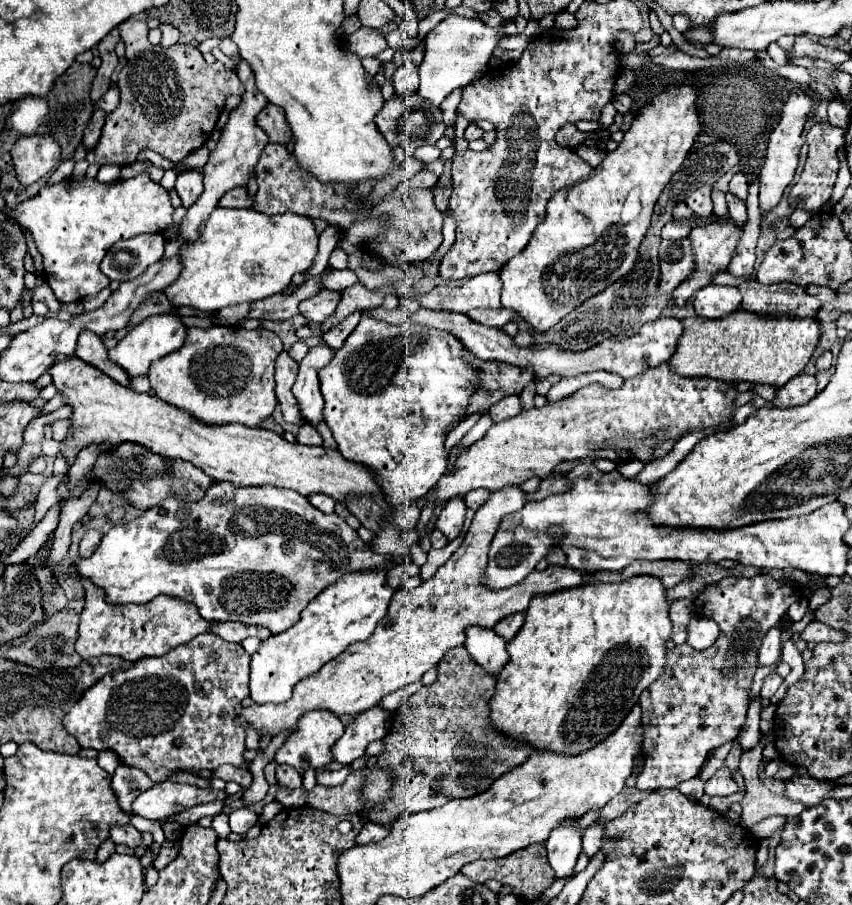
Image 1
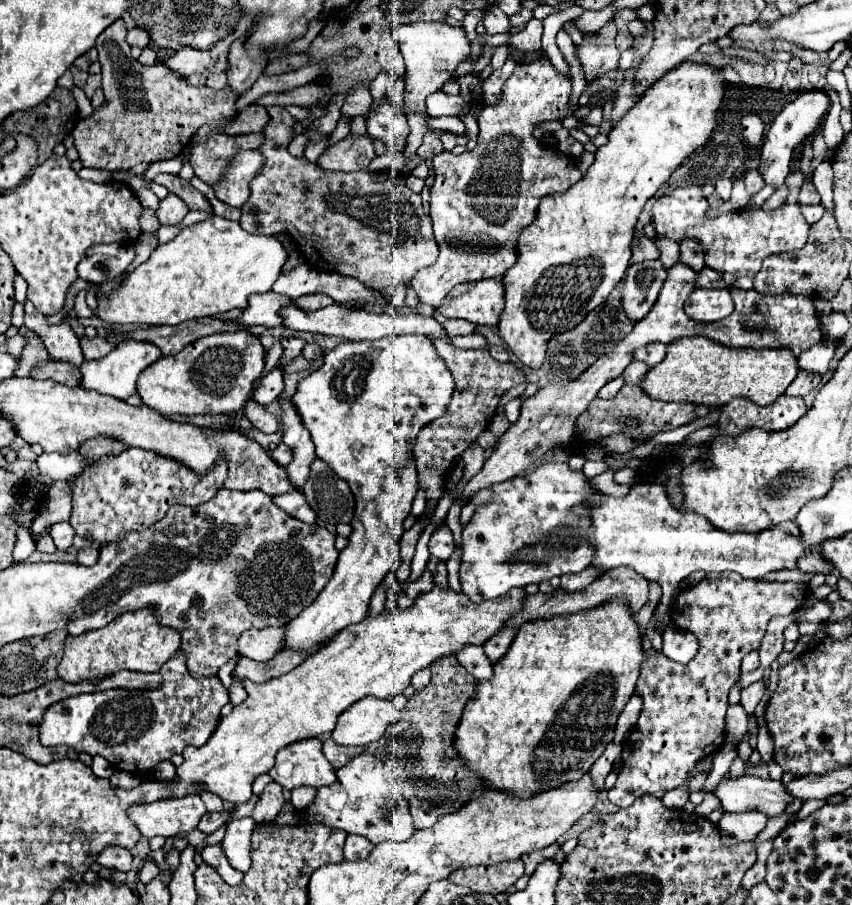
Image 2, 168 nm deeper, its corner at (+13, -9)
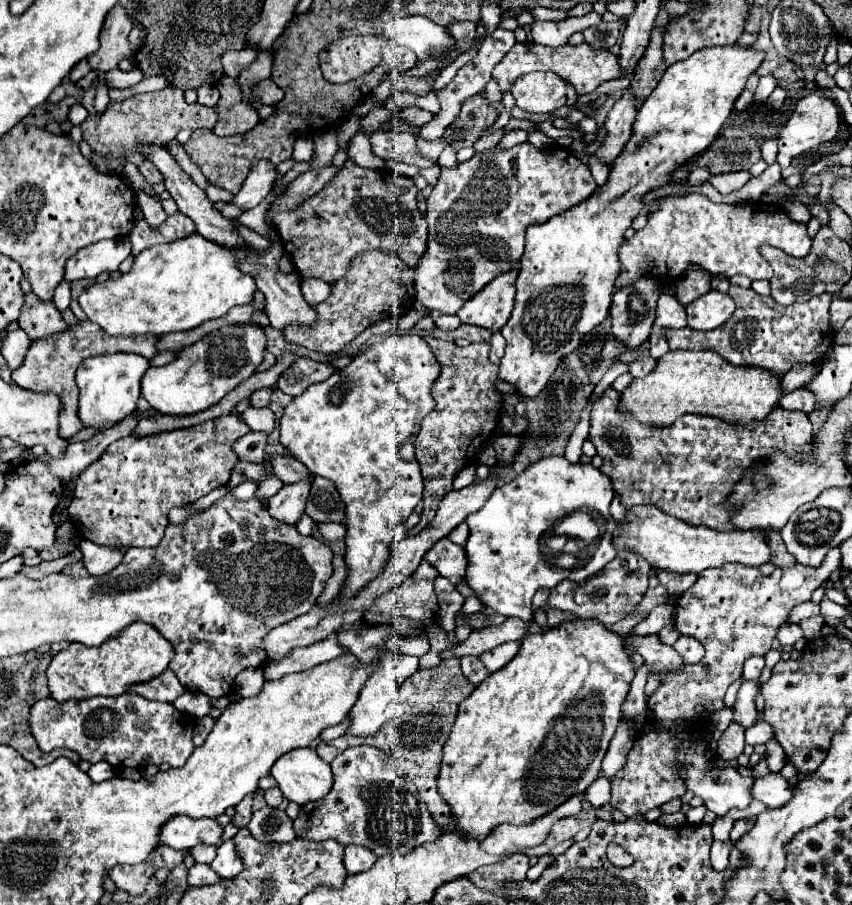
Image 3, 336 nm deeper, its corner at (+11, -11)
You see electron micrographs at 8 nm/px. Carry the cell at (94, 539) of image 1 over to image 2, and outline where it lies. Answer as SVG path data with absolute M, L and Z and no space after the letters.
M86 547L78 553L78 563L82 563L82 565L94 565L96 561L98 561L98 549L94 549L94 547Z

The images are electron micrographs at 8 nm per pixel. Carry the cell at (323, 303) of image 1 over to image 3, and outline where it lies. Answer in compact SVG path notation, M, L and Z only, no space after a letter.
M302 279L300 289L302 289L304 299L306 299L312 307L316 307L316 305L322 303L322 301L326 301L326 299L330 297L330 293L332 293L332 285L324 283L324 281L320 281L320 279Z

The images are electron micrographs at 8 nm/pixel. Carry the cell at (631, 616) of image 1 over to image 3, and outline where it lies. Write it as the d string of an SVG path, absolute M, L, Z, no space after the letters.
M576 619L570 623L562 623L558 627L546 629L544 633L526 635L524 645L520 645L520 651L516 653L516 657L508 665L504 665L500 671L488 675L488 679L482 681L474 689L474 693L468 699L464 699L464 703L460 703L456 723L452 727L452 733L448 737L446 747L444 747L440 779L438 779L438 791L444 797L444 801L450 803L452 815L456 819L454 821L456 827L460 831L466 831L468 837L482 839L500 823L512 823L512 825L530 823L530 819L538 819L540 815L546 815L548 811L552 811L554 807L558 807L566 799L570 799L572 795L584 793L590 787L590 783L600 775L600 763L602 763L606 749L608 749L608 745L616 733L618 723L620 723L620 709L626 701L626 695L630 691L630 683L632 683L634 675L636 675L636 669L634 669L632 657L626 653L624 637L610 631L600 621Z

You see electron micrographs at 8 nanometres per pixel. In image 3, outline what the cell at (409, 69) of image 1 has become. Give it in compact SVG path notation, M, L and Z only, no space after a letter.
M376 131L370 135L372 149L384 161L402 161L416 167L430 167L434 165L426 157L418 153L416 137L412 133L400 131Z

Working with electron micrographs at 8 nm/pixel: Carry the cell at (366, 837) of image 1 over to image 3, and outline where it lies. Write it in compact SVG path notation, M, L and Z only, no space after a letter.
M346 845L344 847L344 865L350 875L370 869L376 863L376 859L378 857L372 851L368 851L368 847L360 847L360 845Z

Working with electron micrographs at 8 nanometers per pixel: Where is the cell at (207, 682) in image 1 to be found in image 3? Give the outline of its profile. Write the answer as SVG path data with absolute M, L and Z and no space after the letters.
M122 693L116 697L96 697L96 699L84 699L84 701L72 699L66 703L58 703L52 697L40 699L32 707L30 729L32 729L32 735L38 741L40 749L46 753L52 749L58 749L58 747L68 747L90 763L108 761L114 767L122 767L124 763L126 763L126 767L132 767L132 769L142 769L146 765L162 765L162 763L180 767L188 761L190 753L194 751L192 719L186 713L178 711L172 703L150 701L136 693Z

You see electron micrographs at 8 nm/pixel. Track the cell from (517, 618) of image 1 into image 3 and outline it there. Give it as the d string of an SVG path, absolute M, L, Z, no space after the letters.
M508 641L508 643L502 643L500 647L494 647L492 651L480 655L480 661L484 663L484 667L494 673L498 669L502 669L516 653L518 653L518 647L520 643L518 641Z

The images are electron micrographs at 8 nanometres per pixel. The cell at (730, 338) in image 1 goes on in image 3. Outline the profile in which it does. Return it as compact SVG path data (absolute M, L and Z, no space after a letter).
M668 351L658 359L654 371L644 379L634 379L620 395L622 407L640 423L672 425L684 413L712 415L726 421L758 421L764 419L780 401L780 377L762 367L732 365L716 351Z

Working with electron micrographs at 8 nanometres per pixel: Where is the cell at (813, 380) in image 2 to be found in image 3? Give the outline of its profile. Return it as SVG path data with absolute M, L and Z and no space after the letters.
M802 387L802 389L796 389L796 391L790 391L790 393L784 393L782 399L780 399L780 407L784 409L790 409L790 411L804 411L804 413L810 413L816 405L816 399L812 395L810 389Z

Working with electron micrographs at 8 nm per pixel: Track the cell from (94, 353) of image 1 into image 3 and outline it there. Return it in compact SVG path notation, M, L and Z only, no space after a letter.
M28 293L24 297L24 307L18 317L20 329L28 333L30 339L44 339L50 335L60 335L68 331L68 325L64 323L62 315L54 307L54 303L44 303L34 299L36 295Z

